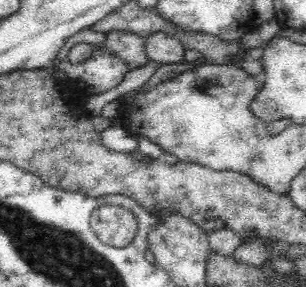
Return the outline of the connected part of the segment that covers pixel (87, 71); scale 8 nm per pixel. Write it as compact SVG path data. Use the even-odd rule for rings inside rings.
M86 27L75 33L60 50L55 63L58 69L66 73L69 82L82 89L88 96L100 95L109 89L116 88L124 83L126 64L118 60L116 56L103 51L102 45L104 34L100 31L94 31L91 27ZM89 43L96 47L96 51L84 60L82 63L73 64L68 59L69 51L74 44Z

